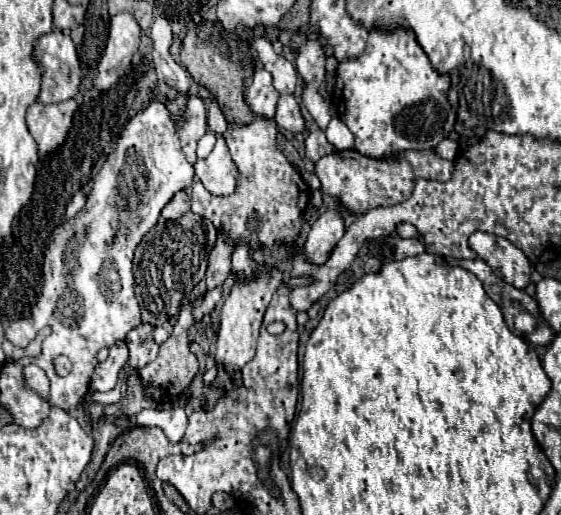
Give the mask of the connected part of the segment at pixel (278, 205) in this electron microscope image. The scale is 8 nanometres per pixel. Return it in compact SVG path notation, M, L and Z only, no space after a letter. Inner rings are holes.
M266 69L254 73L252 83L246 91L248 103L258 119L252 125L236 127L224 133L230 147L232 159L240 169L238 189L228 197L210 195L200 181L193 182L192 213L198 213L214 223L218 231L228 237L230 245L248 245L248 247L272 247L274 243L294 245L300 235L300 215L304 213L302 197L308 199L310 189L300 177L300 173L288 163L288 159L276 147L276 103L280 93L272 85L272 75ZM296 181L296 187L294 187ZM250 215L256 215L256 231L248 229Z

